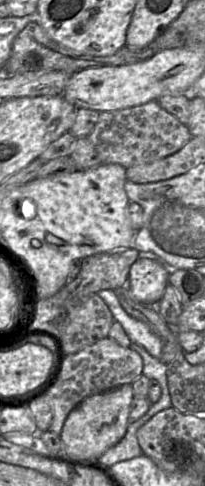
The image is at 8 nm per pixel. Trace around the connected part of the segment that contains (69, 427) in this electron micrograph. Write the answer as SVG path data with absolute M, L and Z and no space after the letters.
M123 384L108 391L86 397L68 414L60 438L69 459L102 466L98 459L125 435L130 420L130 405L134 397L131 384Z

